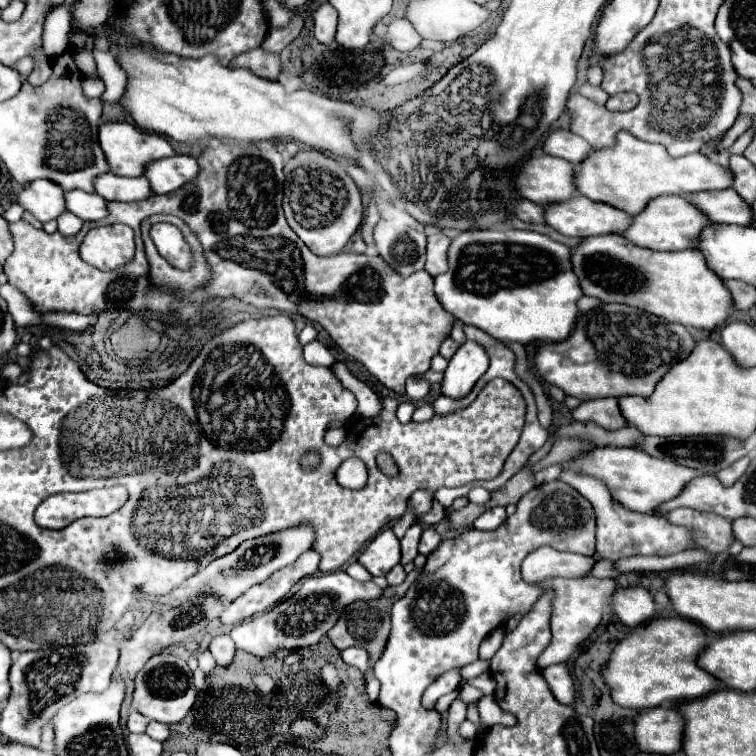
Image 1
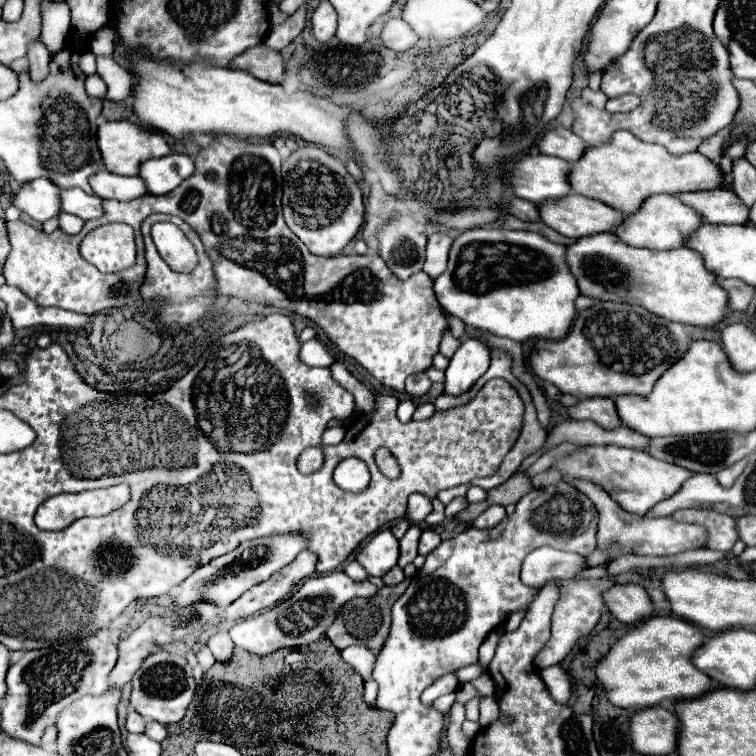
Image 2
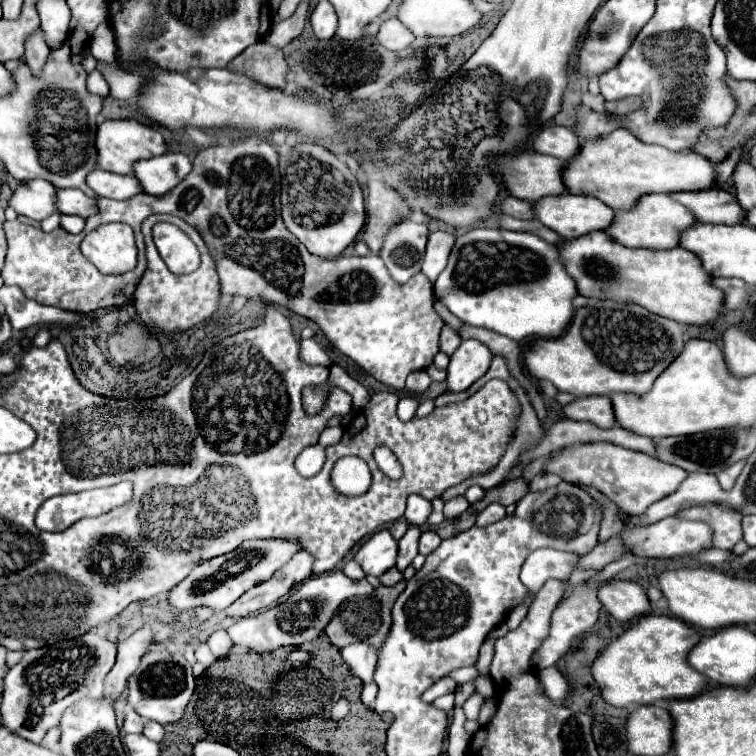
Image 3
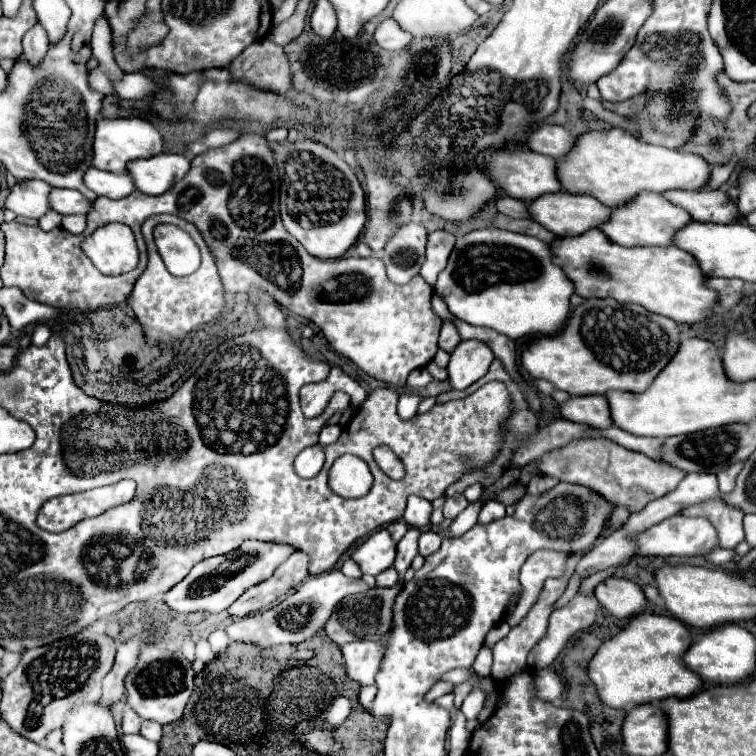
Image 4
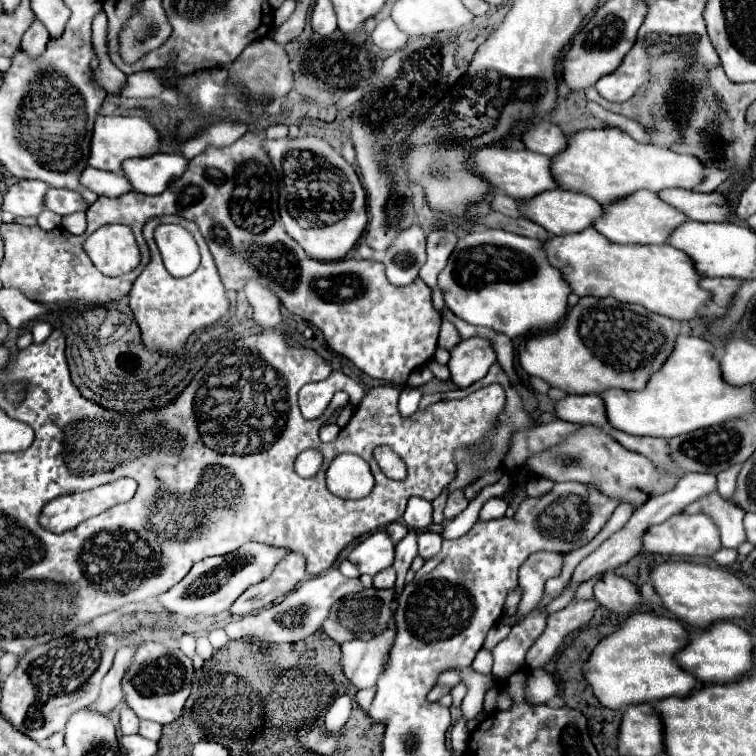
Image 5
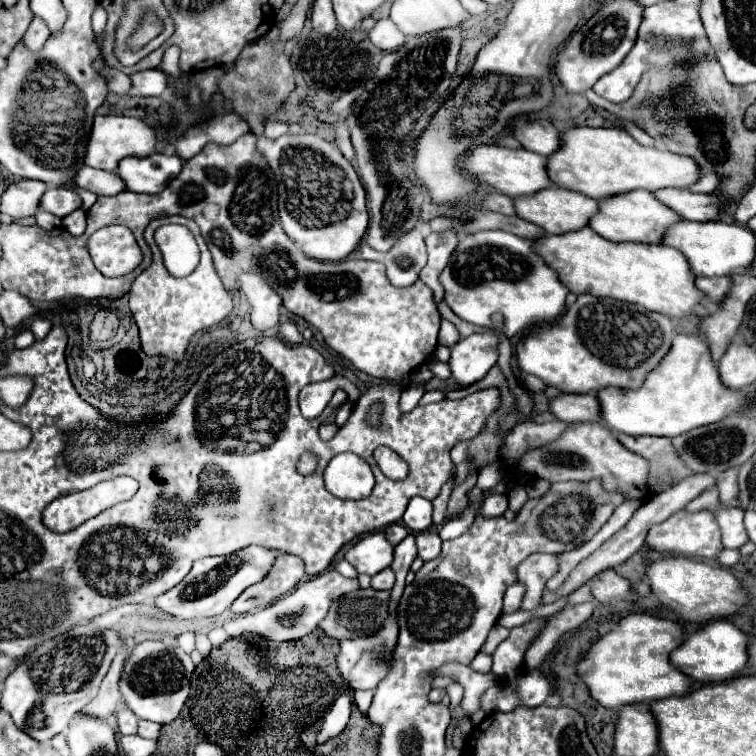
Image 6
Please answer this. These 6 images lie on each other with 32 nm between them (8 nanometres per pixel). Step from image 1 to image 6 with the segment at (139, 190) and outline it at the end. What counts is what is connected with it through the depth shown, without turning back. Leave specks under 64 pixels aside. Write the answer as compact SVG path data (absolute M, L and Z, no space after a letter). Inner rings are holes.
M88 166L80 168L80 172L72 180L72 184L76 188L90 190L98 196L114 196L114 194L126 190L124 182L114 172L100 172L100 170L94 170L94 168L88 168Z

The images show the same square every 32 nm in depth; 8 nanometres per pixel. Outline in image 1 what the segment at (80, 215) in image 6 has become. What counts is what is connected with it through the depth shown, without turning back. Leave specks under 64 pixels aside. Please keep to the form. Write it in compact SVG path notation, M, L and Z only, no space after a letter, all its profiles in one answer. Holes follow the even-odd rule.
M64 212L64 216L57 218L57 224L57 230L60 230L64 236L72 236L72 234L80 232L80 228L82 228L84 222L78 216L74 216L70 212Z

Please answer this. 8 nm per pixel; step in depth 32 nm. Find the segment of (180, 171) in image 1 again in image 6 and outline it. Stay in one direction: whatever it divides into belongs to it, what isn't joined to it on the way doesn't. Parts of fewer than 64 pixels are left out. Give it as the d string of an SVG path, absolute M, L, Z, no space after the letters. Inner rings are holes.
M156 152L146 158L120 160L116 174L124 180L126 190L130 192L158 194L174 176L178 176L182 164L184 160L180 160L178 156L166 156Z

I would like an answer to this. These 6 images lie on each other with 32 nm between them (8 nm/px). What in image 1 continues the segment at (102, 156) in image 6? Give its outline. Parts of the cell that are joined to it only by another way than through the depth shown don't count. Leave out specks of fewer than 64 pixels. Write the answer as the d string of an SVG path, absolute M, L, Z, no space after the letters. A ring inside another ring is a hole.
M128 122L102 124L98 140L100 140L100 148L106 156L106 162L110 166L110 172L118 174L118 176L140 176L148 162L166 158L166 156L174 156L174 150L164 136L154 134L154 132L142 132L136 124L128 124Z

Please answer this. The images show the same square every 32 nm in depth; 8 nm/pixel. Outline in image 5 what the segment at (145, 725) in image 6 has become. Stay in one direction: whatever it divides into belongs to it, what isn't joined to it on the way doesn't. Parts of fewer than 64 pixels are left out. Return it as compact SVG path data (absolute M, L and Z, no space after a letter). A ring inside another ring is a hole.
M132 710L120 712L120 728L122 728L122 734L136 734L138 732L138 718ZM142 720L142 722L140 722L140 734L142 734L144 738L154 740L154 742L160 740L160 728L162 728L160 724L150 722L150 720Z

